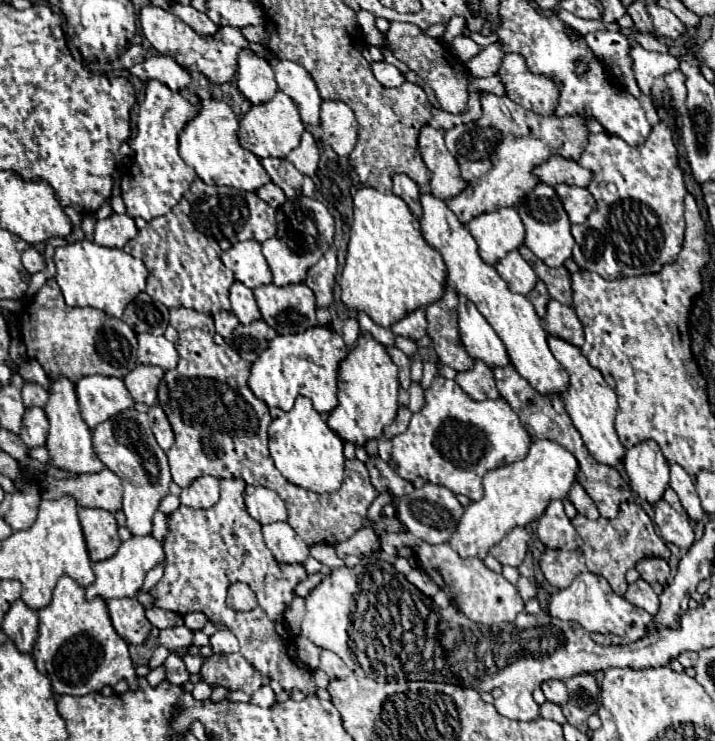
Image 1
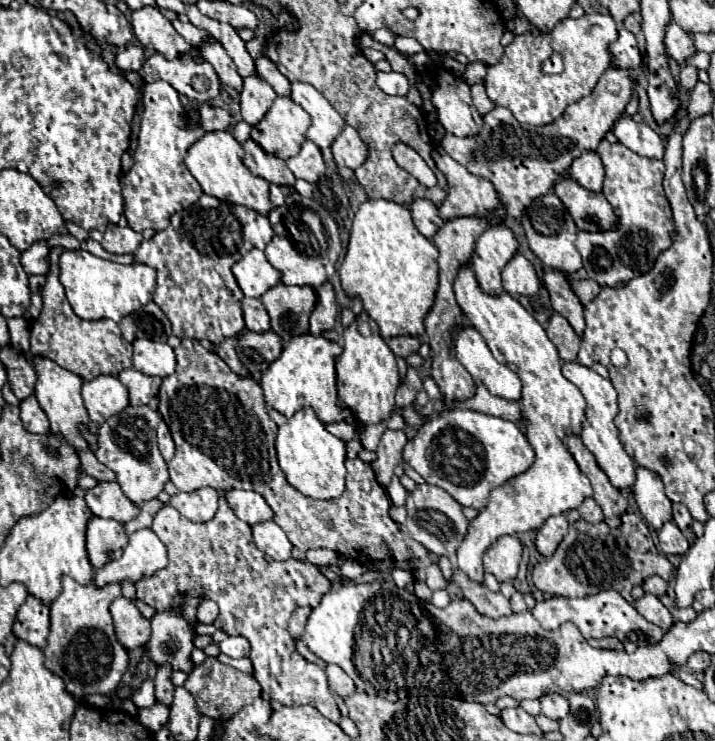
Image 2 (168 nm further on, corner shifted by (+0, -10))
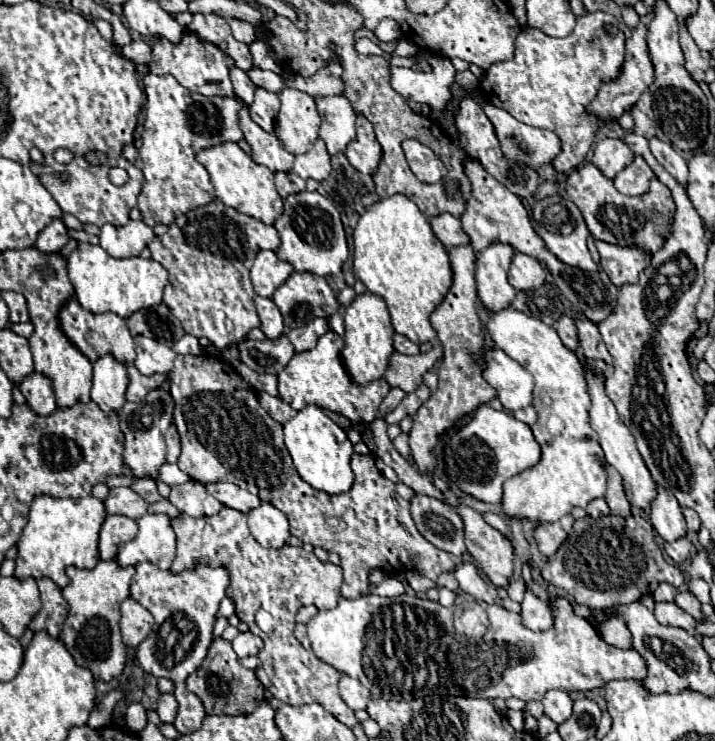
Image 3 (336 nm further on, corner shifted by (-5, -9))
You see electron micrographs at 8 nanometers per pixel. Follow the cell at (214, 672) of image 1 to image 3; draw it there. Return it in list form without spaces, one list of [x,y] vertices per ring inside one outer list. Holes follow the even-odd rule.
[[[222,637],[214,639],[202,665],[186,679],[186,687],[200,697],[208,715],[250,715],[264,699],[264,687],[256,673],[240,663],[232,643]]]

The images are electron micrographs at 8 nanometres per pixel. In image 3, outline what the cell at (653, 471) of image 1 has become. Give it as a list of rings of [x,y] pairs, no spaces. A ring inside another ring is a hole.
[[[658,487],[658,497],[652,503],[650,519],[658,535],[668,543],[686,535],[686,523],[680,505],[674,499],[674,495],[670,495],[670,491],[662,487]]]

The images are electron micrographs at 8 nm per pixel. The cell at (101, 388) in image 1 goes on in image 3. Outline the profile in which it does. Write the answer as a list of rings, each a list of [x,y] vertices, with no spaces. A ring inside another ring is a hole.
[[[104,355],[94,363],[94,385],[90,397],[100,405],[102,411],[120,411],[126,403],[126,387],[128,375],[124,363],[120,363],[112,355]]]

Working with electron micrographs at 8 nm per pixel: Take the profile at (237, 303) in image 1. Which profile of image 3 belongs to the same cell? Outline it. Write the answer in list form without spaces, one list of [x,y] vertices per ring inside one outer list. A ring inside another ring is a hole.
[[[256,297],[256,309],[258,309],[258,315],[260,315],[260,321],[262,321],[262,331],[268,339],[276,339],[278,335],[284,333],[284,323],[282,323],[282,315],[280,315],[280,309],[276,307],[276,303],[272,299],[266,299],[266,297]]]

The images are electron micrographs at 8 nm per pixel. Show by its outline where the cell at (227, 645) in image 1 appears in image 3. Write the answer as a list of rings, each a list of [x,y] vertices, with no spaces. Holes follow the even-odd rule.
[[[248,631],[248,633],[240,633],[240,635],[232,641],[232,645],[234,645],[234,651],[236,651],[238,657],[258,655],[258,651],[264,647],[262,639],[256,637],[256,635],[250,633],[250,631]]]

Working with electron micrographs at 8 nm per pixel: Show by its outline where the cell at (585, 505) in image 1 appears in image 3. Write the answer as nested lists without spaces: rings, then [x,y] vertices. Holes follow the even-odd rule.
[[[594,499],[594,501],[590,501],[588,507],[586,507],[586,511],[588,511],[588,515],[594,517],[594,519],[610,513],[610,509],[608,509],[608,505],[606,505],[604,499]]]

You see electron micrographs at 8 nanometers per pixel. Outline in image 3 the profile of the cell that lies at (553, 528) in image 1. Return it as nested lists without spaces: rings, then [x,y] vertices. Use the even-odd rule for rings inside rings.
[[[540,523],[534,529],[534,539],[538,543],[540,553],[544,553],[546,557],[554,555],[558,551],[558,547],[562,545],[562,541],[566,539],[566,531],[560,523]]]

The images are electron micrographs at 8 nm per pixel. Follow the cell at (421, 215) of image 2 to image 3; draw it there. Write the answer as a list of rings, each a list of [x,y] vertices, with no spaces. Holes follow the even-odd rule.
[[[442,213],[442,215],[438,215],[438,217],[432,217],[432,219],[430,219],[430,225],[432,225],[434,235],[442,241],[442,245],[444,245],[446,249],[470,243],[470,237],[468,237],[468,235],[462,231],[462,227],[460,227],[460,219],[452,217],[450,213]]]

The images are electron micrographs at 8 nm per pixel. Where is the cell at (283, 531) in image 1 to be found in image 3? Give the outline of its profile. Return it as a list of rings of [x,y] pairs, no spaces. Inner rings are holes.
[[[262,501],[258,507],[250,509],[246,513],[250,533],[254,539],[264,547],[282,547],[286,545],[290,531],[288,531],[288,519],[286,515],[276,509],[272,503]]]

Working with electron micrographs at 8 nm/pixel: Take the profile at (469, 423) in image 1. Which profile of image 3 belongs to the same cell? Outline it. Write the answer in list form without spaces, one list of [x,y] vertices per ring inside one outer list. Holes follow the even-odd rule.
[[[480,405],[472,415],[472,421],[450,437],[444,451],[448,477],[456,481],[464,493],[470,493],[472,497],[486,503],[500,503],[502,483],[522,473],[524,469],[534,467],[538,461],[540,461],[540,445],[536,443],[532,429],[526,423],[518,421],[514,415],[498,411],[490,405]],[[462,447],[470,449],[468,459],[460,455],[466,451]],[[464,471],[468,471],[468,475]]]

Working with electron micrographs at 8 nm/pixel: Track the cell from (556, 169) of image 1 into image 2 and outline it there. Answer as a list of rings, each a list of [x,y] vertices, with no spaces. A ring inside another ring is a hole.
[[[587,152],[573,160],[573,164],[567,168],[567,176],[591,192],[601,192],[605,170],[599,156],[595,152]]]

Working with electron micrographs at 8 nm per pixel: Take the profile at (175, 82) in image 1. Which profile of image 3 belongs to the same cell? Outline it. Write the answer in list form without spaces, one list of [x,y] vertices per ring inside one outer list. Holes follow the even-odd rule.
[[[186,31],[180,43],[170,43],[162,37],[152,37],[152,61],[150,71],[156,75],[174,75],[178,83],[182,83],[186,89],[212,97],[212,95],[224,95],[234,97],[234,89],[230,83],[230,67],[234,65],[232,57],[226,55],[218,45],[202,41],[194,31]]]

